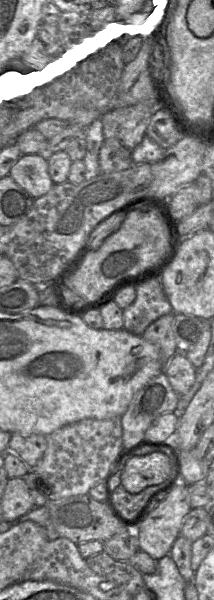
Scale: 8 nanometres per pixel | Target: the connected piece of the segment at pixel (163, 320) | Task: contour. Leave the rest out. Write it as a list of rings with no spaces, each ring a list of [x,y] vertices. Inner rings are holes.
[[[173,312],[152,322],[145,329],[142,337],[159,347],[163,364],[179,352],[175,341]]]

